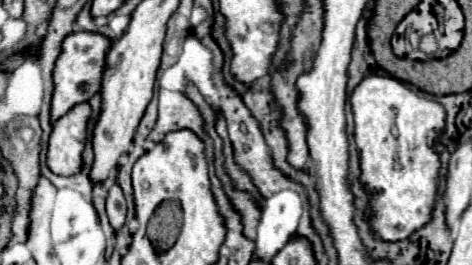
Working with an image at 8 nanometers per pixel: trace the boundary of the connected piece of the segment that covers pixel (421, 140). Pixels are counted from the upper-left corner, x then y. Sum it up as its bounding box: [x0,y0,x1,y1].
[350,75,446,241]

